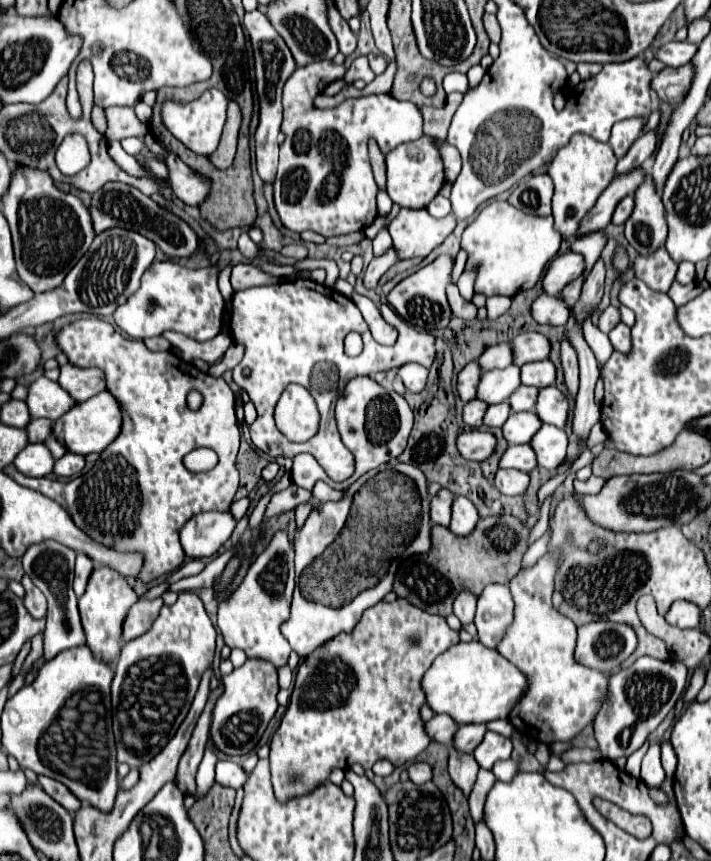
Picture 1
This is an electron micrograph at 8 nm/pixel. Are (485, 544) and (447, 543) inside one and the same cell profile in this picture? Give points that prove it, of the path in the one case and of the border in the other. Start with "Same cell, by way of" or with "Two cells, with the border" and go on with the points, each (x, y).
Same cell, by way of (465, 557)

